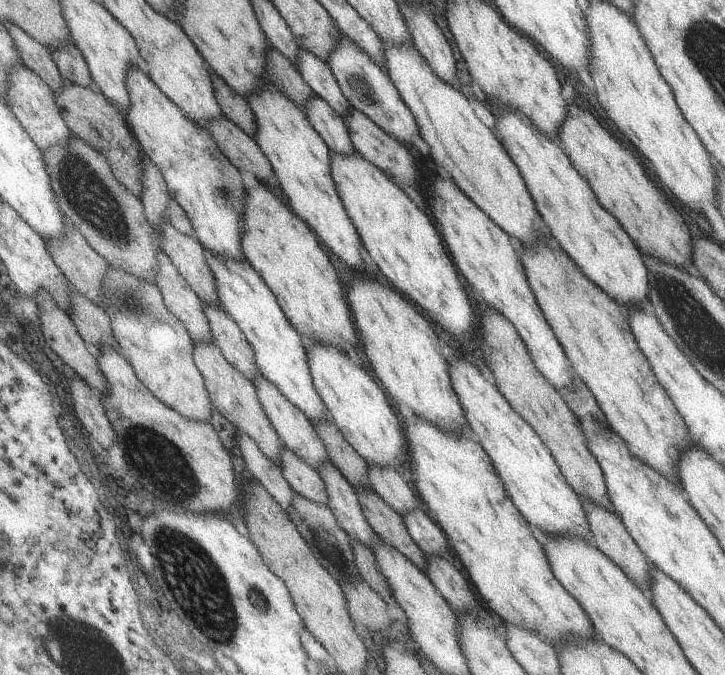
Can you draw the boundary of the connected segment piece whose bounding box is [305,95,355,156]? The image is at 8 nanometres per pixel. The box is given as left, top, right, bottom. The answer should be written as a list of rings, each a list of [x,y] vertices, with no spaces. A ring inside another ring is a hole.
[[[312,96],[306,102],[305,116],[331,153],[348,156],[355,153],[346,122],[328,106],[326,100],[322,100],[320,96]]]

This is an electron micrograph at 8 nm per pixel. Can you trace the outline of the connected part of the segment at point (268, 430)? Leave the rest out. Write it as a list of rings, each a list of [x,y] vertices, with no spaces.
[[[214,343],[194,346],[193,361],[203,376],[212,408],[235,426],[238,433],[246,434],[255,444],[258,444],[260,452],[266,458],[272,460],[276,466],[280,466],[283,445],[260,405],[253,382],[249,382],[245,376],[240,375],[233,366],[230,366]]]

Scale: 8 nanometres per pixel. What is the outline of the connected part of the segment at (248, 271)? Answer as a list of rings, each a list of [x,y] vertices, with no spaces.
[[[205,250],[204,254],[216,280],[218,301],[224,312],[238,324],[246,342],[252,346],[260,376],[272,382],[278,388],[278,392],[290,404],[294,404],[312,424],[326,422],[326,408],[314,389],[310,375],[307,343],[288,322],[270,288],[262,282],[258,272],[248,262],[216,258],[208,250]]]

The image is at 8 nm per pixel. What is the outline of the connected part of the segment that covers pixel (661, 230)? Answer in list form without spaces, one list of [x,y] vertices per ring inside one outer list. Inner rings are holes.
[[[578,110],[574,116],[568,114],[557,137],[564,144],[565,154],[568,154],[574,170],[590,184],[598,204],[618,220],[642,255],[648,254],[658,258],[658,262],[692,271],[693,226],[687,225],[685,218],[656,188],[644,166],[630,150],[626,150],[606,128],[602,128],[602,124],[588,110]]]

